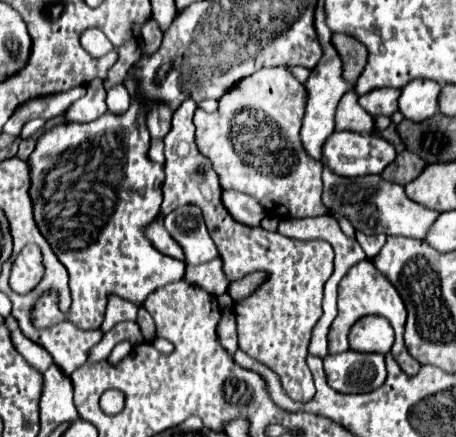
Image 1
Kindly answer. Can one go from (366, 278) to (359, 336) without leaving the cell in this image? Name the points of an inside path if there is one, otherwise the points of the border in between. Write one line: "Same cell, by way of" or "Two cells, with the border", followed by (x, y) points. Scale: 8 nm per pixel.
Two cells, with the border (348, 348), (349, 333), (352, 326), (362, 318), (374, 315), (385, 318), (394, 329), (395, 342), (391, 353)

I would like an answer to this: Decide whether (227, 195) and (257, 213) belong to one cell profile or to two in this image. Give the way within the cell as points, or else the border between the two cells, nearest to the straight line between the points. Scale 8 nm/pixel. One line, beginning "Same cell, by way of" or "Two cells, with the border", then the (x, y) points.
Same cell, by way of (251, 219)

